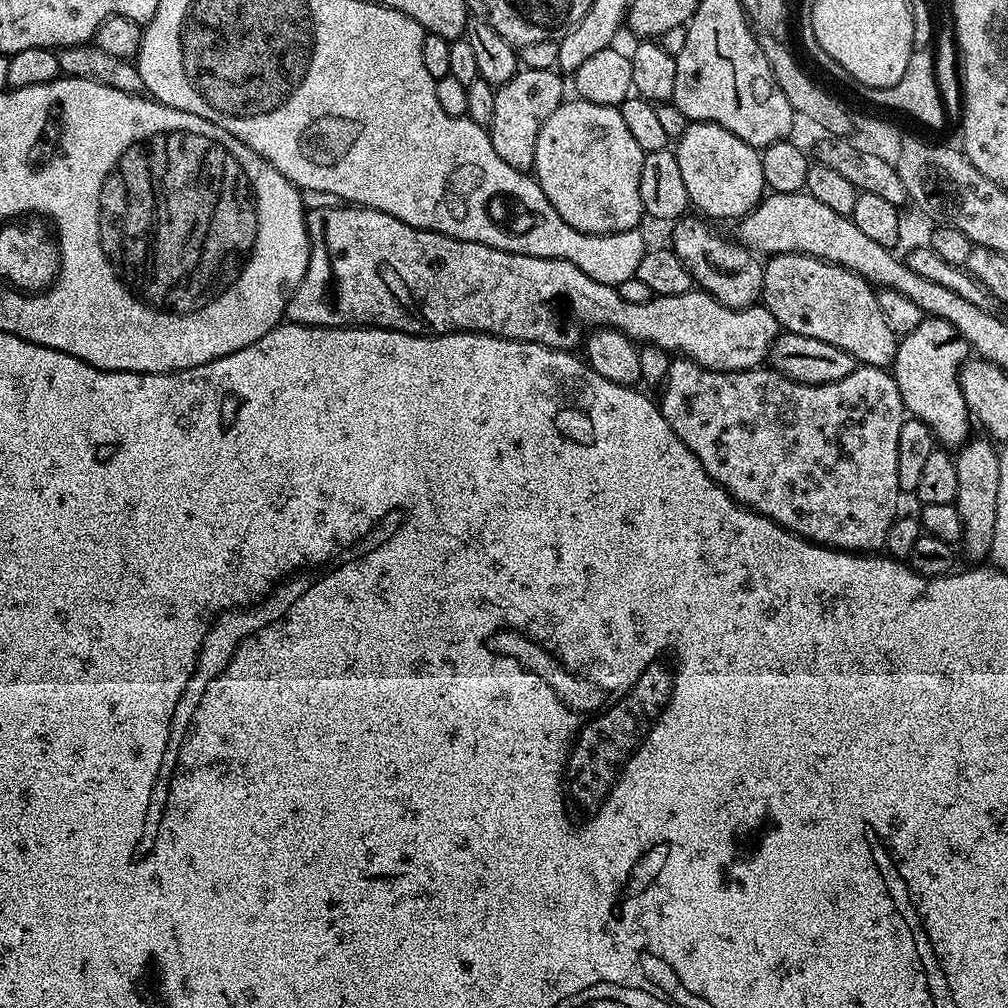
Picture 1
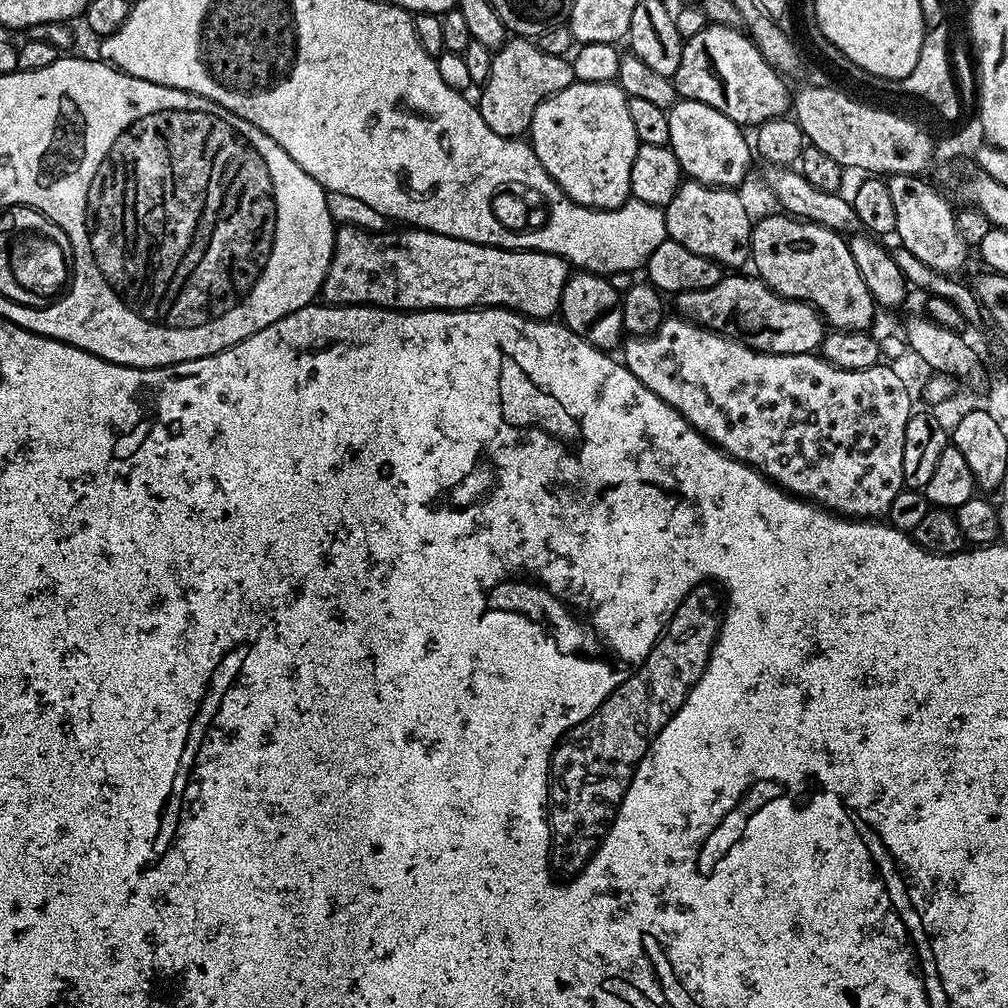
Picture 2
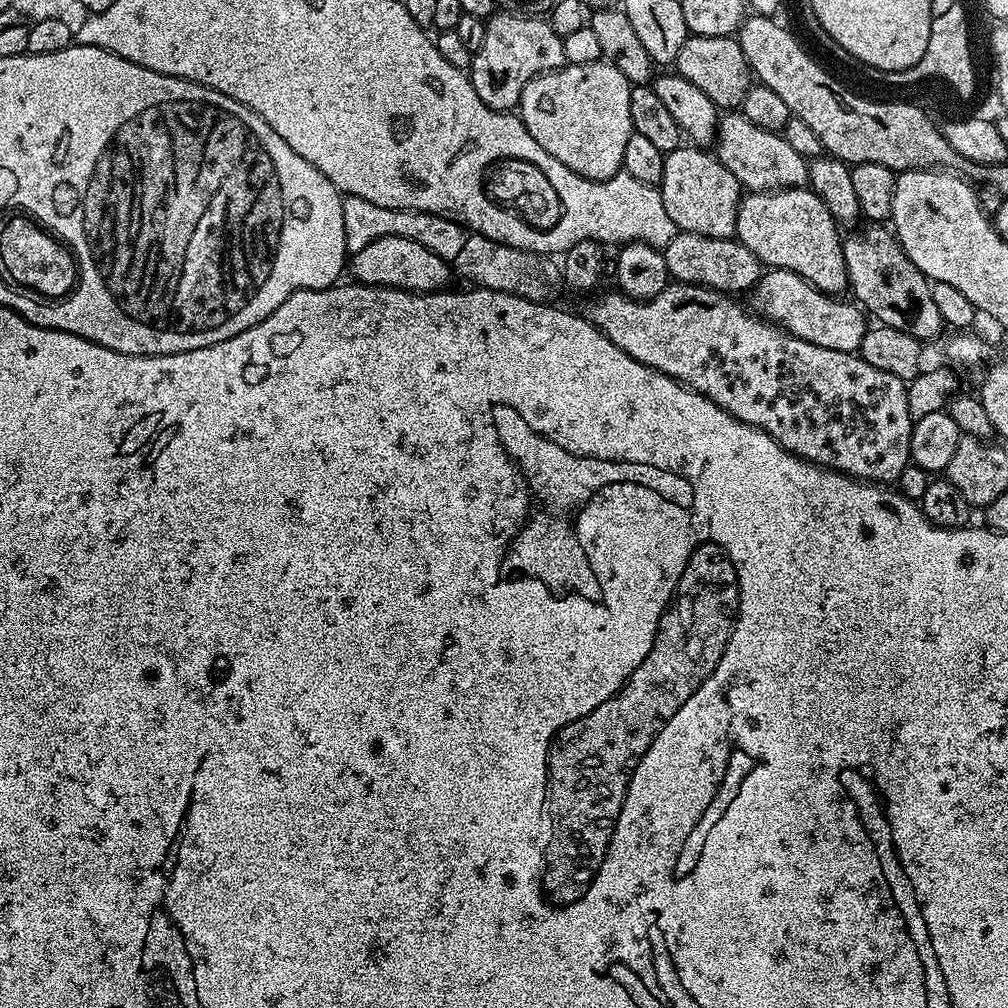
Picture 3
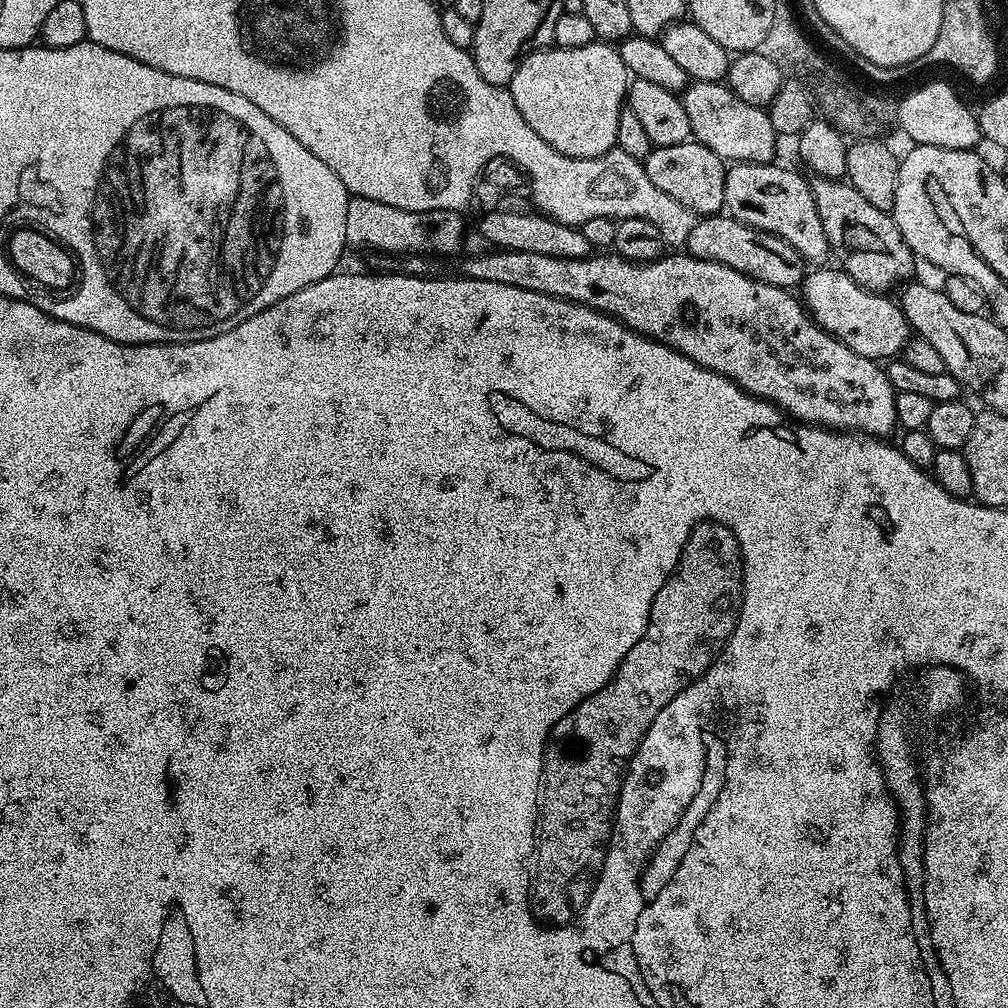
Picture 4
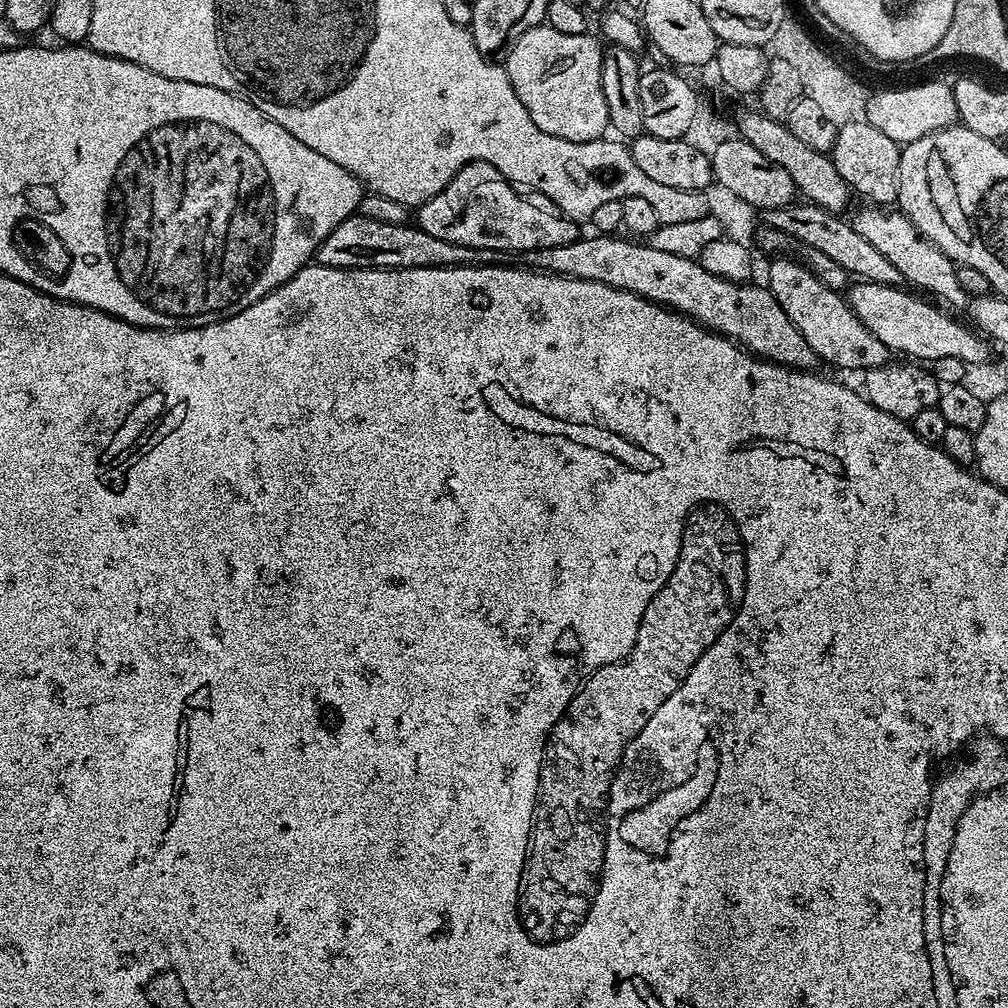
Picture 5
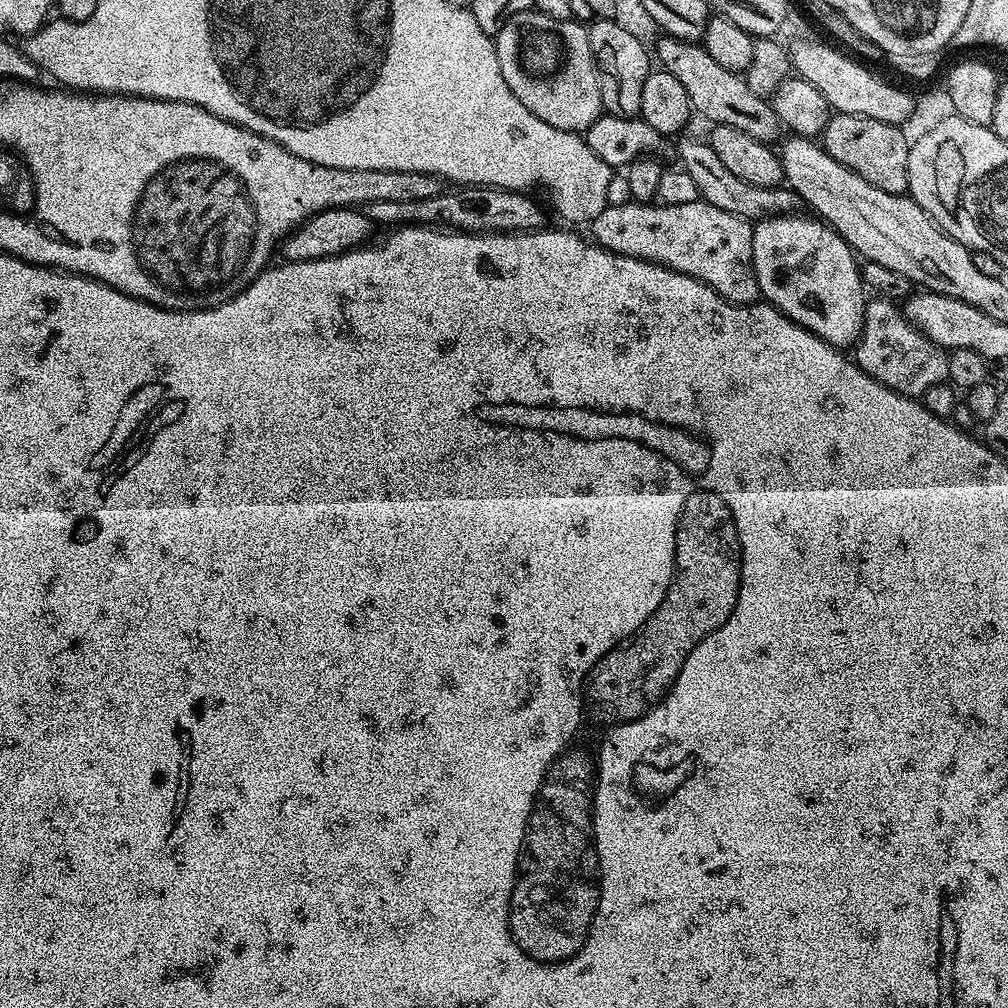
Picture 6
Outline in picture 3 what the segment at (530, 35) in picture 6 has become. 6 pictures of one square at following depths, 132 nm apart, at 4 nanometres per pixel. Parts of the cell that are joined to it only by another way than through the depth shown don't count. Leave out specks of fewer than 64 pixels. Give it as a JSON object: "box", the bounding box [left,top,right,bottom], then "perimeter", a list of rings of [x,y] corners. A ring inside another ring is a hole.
{"box":[518,58,634,180],"perimeter":[[[601,58],[585,64],[567,63],[554,72],[544,72],[530,82],[526,82],[526,90],[522,90],[522,98],[518,105],[520,121],[530,130],[534,142],[546,150],[558,162],[570,166],[574,174],[591,180],[608,180],[615,172],[624,167],[626,142],[632,137],[632,119],[630,118],[630,94],[634,85],[618,70],[618,66],[609,64]]]}

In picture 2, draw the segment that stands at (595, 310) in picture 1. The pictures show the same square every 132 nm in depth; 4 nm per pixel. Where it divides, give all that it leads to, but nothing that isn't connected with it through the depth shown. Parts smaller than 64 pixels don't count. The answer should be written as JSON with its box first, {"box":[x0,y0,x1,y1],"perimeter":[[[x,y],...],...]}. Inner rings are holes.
{"box":[322,226,824,354],"perimeter":[[[340,226],[336,229],[336,241],[334,242],[334,254],[330,262],[330,270],[324,279],[322,296],[330,304],[373,304],[375,308],[395,308],[405,312],[421,312],[431,308],[445,308],[446,310],[458,310],[459,308],[509,308],[512,312],[518,312],[521,316],[527,316],[533,320],[547,320],[557,315],[562,298],[562,286],[566,286],[570,275],[570,265],[568,261],[554,254],[545,252],[525,252],[523,250],[513,250],[511,248],[491,248],[485,244],[475,244],[466,242],[458,238],[450,238],[442,234],[426,232],[411,226],[405,227],[404,232],[369,232],[366,229]],[[728,274],[709,289],[682,292],[675,297],[675,311],[683,319],[722,332],[732,340],[741,340],[747,348],[770,354],[815,353],[824,341],[823,316],[807,300],[786,300],[767,288],[755,275]]]}

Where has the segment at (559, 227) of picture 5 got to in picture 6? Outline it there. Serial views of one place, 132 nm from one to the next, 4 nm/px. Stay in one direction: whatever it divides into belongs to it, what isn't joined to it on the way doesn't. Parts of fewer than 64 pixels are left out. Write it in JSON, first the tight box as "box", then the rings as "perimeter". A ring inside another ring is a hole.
{"box":[359,186,545,232],"perimeter":[[[468,186],[460,192],[418,198],[418,202],[370,202],[359,205],[359,209],[376,226],[439,226],[461,232],[534,232],[545,227],[543,210],[523,191]]]}

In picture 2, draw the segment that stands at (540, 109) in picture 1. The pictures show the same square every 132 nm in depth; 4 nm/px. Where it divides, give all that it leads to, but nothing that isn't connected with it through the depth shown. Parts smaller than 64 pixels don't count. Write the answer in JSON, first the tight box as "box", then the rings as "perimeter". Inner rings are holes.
{"box":[479,38,575,137],"perimeter":[[[528,38],[505,39],[502,47],[495,49],[490,74],[479,89],[482,122],[486,122],[494,134],[523,137],[531,129],[534,110],[538,110],[543,100],[558,90],[566,90],[575,80],[571,59],[546,54],[546,50]]]}

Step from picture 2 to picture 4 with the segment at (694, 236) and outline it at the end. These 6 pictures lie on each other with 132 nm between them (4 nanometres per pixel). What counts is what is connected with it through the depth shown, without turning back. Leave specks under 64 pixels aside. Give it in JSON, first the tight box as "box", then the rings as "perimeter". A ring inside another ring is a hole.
{"box":[642,138,728,217],"perimeter":[[[689,138],[674,146],[653,147],[642,163],[650,182],[654,182],[662,194],[670,194],[674,202],[686,206],[686,210],[695,212],[697,217],[714,216],[724,208],[728,168],[714,150],[696,140]]]}

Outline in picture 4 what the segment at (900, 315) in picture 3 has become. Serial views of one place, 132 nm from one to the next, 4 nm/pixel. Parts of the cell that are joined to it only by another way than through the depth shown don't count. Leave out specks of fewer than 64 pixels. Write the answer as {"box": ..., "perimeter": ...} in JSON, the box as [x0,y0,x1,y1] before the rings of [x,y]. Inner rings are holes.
{"box":[811,176,913,294],"perimeter":[[[816,176],[811,186],[814,206],[818,206],[818,218],[822,218],[822,230],[826,230],[831,255],[840,259],[837,260],[839,267],[848,272],[858,286],[888,294],[895,284],[900,286],[913,279],[912,251],[889,213],[878,210],[878,206],[870,206],[870,202],[844,180]]]}

